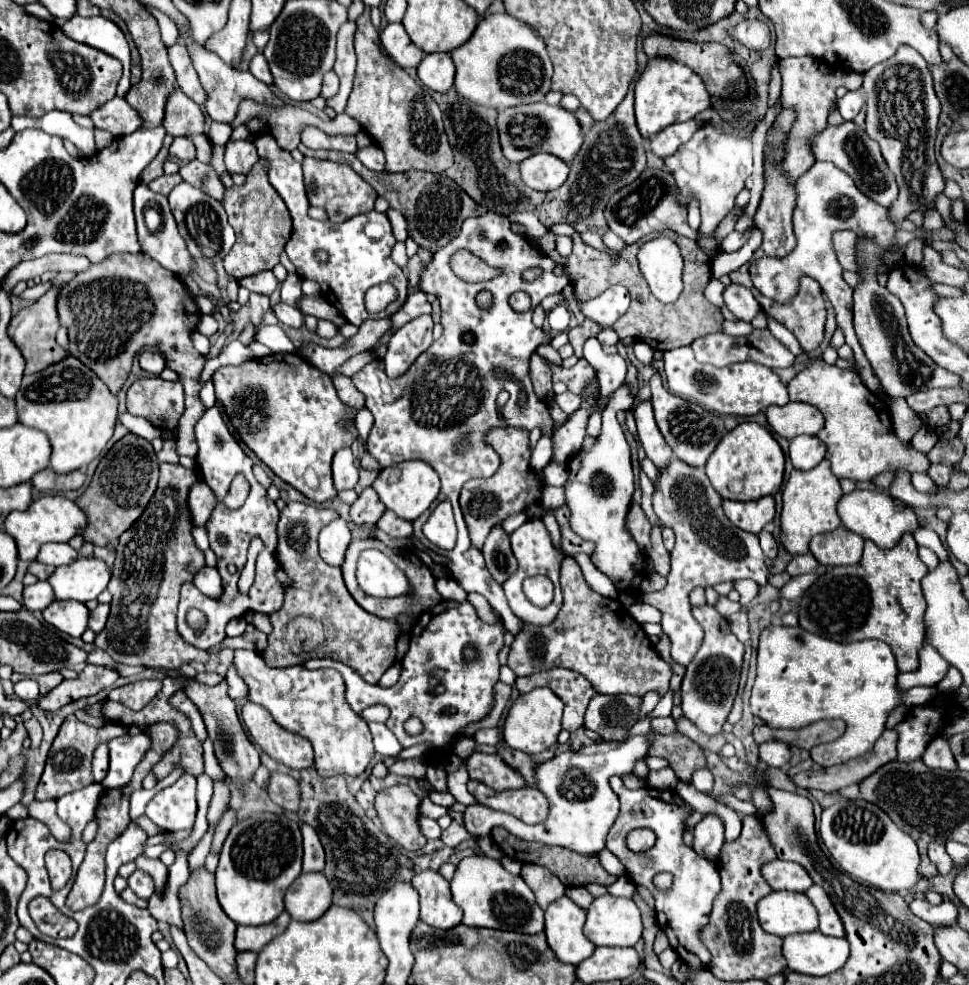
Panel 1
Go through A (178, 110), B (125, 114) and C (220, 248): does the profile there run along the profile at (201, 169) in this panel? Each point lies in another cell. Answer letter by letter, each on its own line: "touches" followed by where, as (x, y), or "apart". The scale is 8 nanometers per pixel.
A: apart
B: apart
C: touches (202, 190)

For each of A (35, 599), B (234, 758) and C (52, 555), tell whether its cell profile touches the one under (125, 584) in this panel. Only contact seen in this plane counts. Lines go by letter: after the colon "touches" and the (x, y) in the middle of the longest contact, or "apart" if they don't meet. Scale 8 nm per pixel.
A: apart
B: touches (166, 669)
C: apart

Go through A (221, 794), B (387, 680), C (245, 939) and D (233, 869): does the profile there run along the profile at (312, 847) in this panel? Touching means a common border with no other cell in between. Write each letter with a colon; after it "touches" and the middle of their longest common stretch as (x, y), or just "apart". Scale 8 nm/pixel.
A: apart
B: apart
C: apart
D: touches (301, 847)

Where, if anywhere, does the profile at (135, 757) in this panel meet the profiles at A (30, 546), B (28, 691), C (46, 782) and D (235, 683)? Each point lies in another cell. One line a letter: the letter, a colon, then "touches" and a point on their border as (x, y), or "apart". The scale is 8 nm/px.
A: apart
B: apart
C: touches (117, 736)
D: apart

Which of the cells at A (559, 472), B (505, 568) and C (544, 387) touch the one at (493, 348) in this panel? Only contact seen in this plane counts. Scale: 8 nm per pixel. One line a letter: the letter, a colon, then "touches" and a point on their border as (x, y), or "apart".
A: apart
B: touches (488, 569)
C: touches (531, 380)

